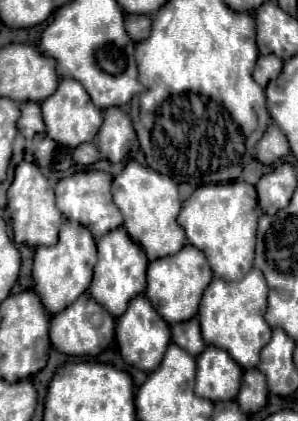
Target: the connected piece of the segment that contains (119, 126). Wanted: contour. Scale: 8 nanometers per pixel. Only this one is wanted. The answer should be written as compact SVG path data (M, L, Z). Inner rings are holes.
M122 108L104 110L104 122L94 142L102 158L110 162L122 162L136 144L136 132L132 128L130 114Z

